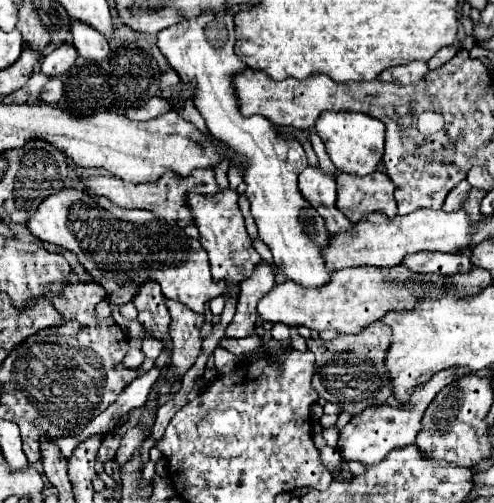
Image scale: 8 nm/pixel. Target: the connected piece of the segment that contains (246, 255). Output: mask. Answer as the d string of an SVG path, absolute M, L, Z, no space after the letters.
M220 191L214 197L202 197L202 195L190 195L188 197L190 211L194 215L196 227L200 231L200 243L210 255L210 267L212 267L212 279L224 281L226 291L224 295L232 295L234 289L238 291L240 283L246 281L252 271L262 263L262 257L252 247L252 239L246 233L244 217L238 209L238 193L236 191Z

